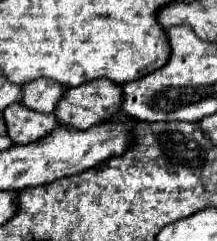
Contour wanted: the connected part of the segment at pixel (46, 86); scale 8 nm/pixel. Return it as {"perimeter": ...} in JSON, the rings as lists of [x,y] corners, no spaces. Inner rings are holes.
{"perimeter":[[[38,78],[22,86],[22,104],[30,110],[50,114],[64,94],[64,86],[48,78]]]}

